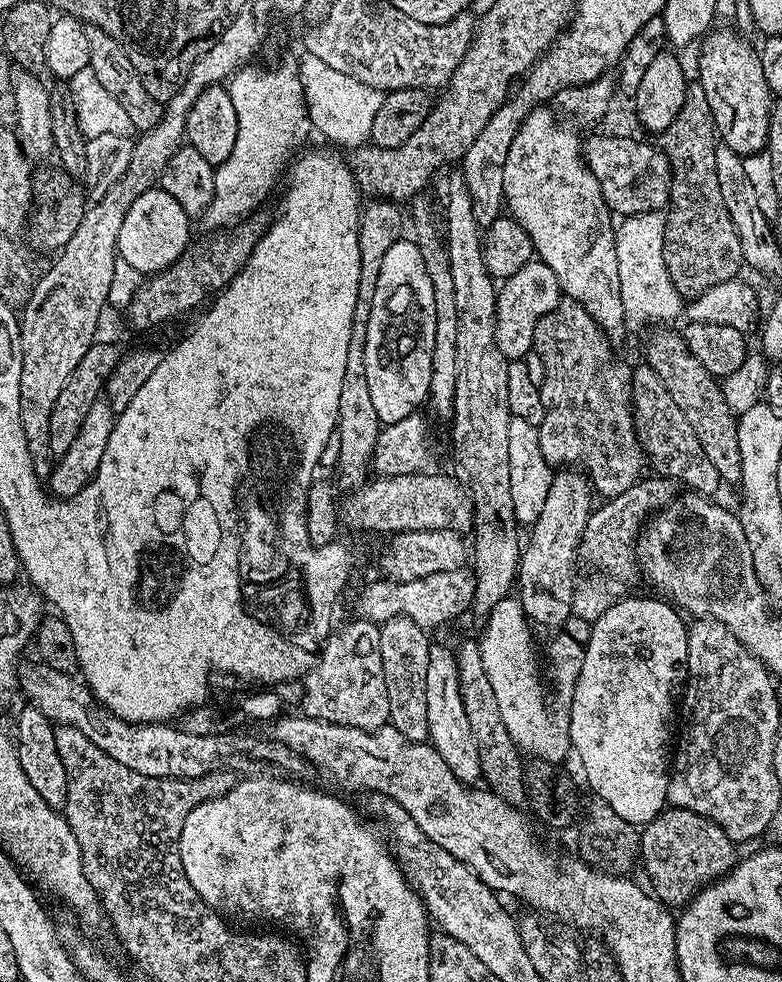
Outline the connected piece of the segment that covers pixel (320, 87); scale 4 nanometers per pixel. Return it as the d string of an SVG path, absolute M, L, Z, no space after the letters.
M304 54L299 57L299 64L305 104L313 129L347 150L367 145L371 138L374 116L382 105L385 93L360 82L356 76L350 77L349 74L332 70L319 58Z

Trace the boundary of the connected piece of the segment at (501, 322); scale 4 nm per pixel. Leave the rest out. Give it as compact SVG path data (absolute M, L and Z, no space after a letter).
M538 258L531 259L516 274L503 279L496 295L494 340L508 361L525 359L526 354L533 351L533 336L538 321L552 312L560 299L562 293L557 275Z

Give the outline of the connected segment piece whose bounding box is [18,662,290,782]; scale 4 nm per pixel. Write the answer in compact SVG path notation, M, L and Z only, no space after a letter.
M43 662L35 663L21 663L18 669L18 688L19 691L24 691L24 700L40 710L54 725L66 724L82 730L82 734L86 734L86 738L90 738L94 746L110 754L114 762L122 762L122 766L130 766L130 770L138 770L138 774L146 774L150 778L200 782L213 772L231 769L235 756L241 756L244 760L269 760L272 764L280 764L284 759L289 759L287 746L278 744L271 738L259 740L256 736L220 736L221 734L199 736L179 727L171 728L173 725L168 722L131 724L118 718L104 704L99 704L96 697L88 691L88 685L75 675L67 676L54 670L54 666L46 666Z

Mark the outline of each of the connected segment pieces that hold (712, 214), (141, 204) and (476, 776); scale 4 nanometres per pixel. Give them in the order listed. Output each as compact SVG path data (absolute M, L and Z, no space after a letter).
M698 80L691 81L685 87L682 109L670 122L665 132L659 133L658 147L664 152L672 167L672 184L669 190L670 207L665 219L665 262L669 270L669 279L677 287L683 298L700 296L711 287L718 286L727 280L735 280L741 275L740 268L745 267L742 258L742 242L738 242L738 230L734 230L734 222L730 218L730 210L726 210L726 202L722 199L722 186L718 182L718 166L714 163L718 137L710 105L706 94Z
M154 187L130 206L116 238L118 256L128 261L143 276L164 271L187 251L191 241L190 224L190 217L174 197L167 194L164 188Z
M432 642L429 646L429 669L426 675L427 717L429 719L428 740L442 754L442 762L464 784L472 786L481 779L477 743L470 730L469 719L463 706L462 690L459 688L456 653L444 644Z

